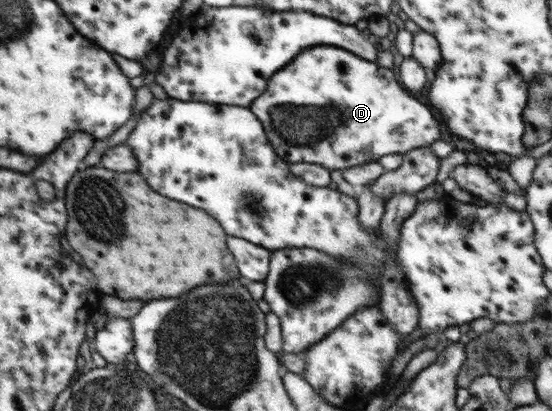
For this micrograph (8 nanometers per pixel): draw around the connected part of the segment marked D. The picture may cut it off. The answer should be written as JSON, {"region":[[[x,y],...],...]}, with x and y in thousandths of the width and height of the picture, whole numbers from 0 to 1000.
{"region":[[[576,109],[576,114],[562,114],[558,124],[547,124],[529,153],[514,158],[504,178],[493,180],[475,231],[469,231],[453,253],[451,263],[475,297],[486,343],[489,343],[496,367],[511,380],[511,384],[518,387],[522,397],[572,397],[596,414],[621,414],[638,404],[683,394],[694,377],[707,377],[710,372],[734,375],[745,363],[779,355],[786,343],[801,341],[801,314],[797,314],[793,292],[786,287],[786,280],[781,273],[783,265],[770,253],[764,253],[761,241],[745,231],[741,221],[725,207],[710,170],[690,168],[681,151],[663,148],[636,124],[605,112],[587,114],[587,109]]]}

